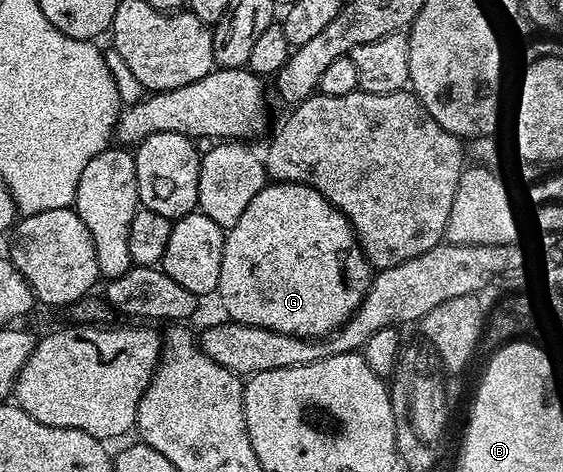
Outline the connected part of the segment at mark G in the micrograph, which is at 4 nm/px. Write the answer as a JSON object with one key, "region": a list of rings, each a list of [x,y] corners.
{"region":[[[270,181],[247,204],[243,216],[235,220],[233,226],[228,227],[225,243],[223,244],[223,256],[219,268],[219,284],[215,291],[216,297],[221,297],[221,306],[226,310],[228,317],[234,322],[242,322],[255,328],[267,328],[271,332],[281,332],[287,336],[296,338],[321,338],[330,334],[335,328],[339,328],[353,314],[357,305],[365,296],[365,287],[371,277],[371,267],[365,260],[361,247],[354,235],[352,226],[341,213],[326,200],[318,190],[310,186],[303,186],[295,182]]]}

